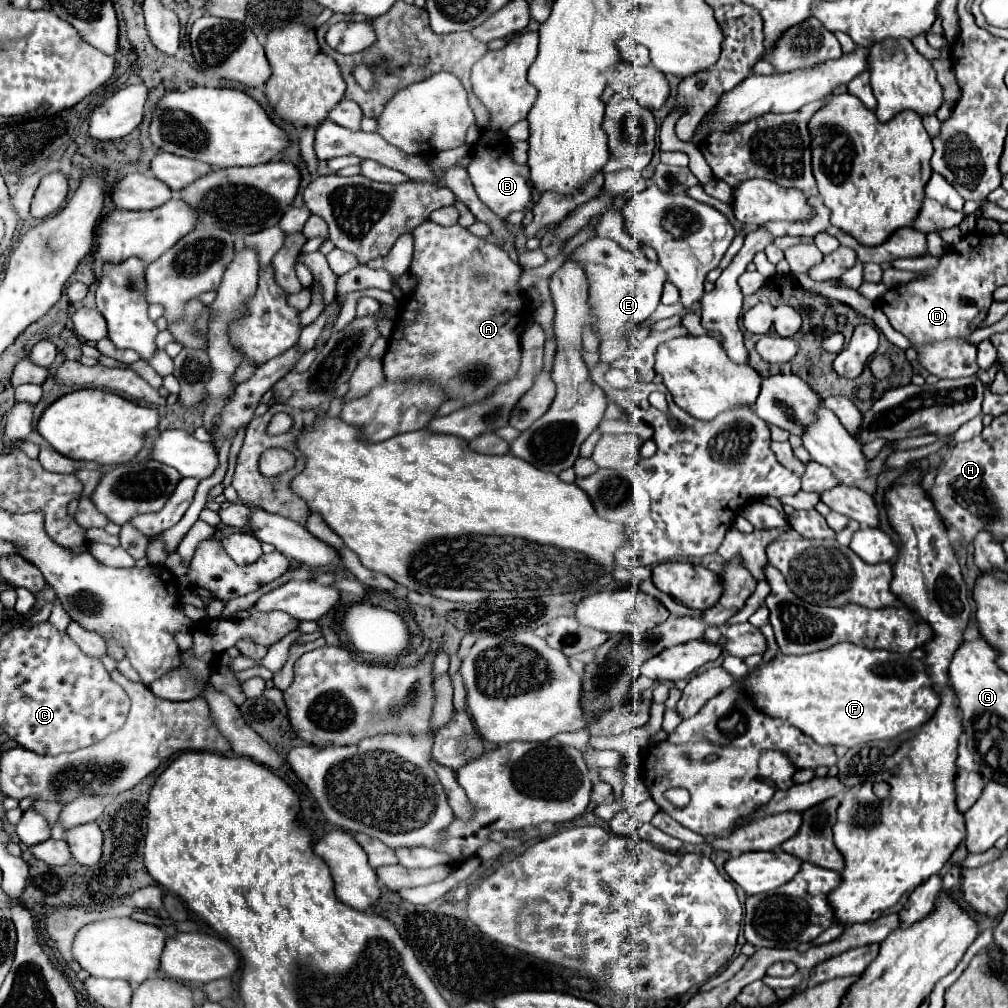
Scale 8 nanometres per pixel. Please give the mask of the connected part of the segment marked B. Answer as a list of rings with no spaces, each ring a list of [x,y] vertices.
[[[522,32],[516,34],[512,40],[506,42],[502,50],[488,50],[474,66],[470,74],[472,92],[478,96],[478,100],[488,108],[490,120],[486,124],[486,130],[480,134],[478,142],[472,146],[472,162],[466,166],[468,176],[476,188],[478,198],[498,216],[506,216],[514,210],[526,210],[526,206],[532,200],[532,184],[530,184],[530,172],[526,164],[516,164],[510,158],[510,142],[508,142],[508,128],[516,122],[524,120],[528,116],[528,110],[532,108],[532,102],[536,100],[534,86],[522,84],[522,78],[526,78],[530,64],[534,62],[538,54],[538,32]]]

